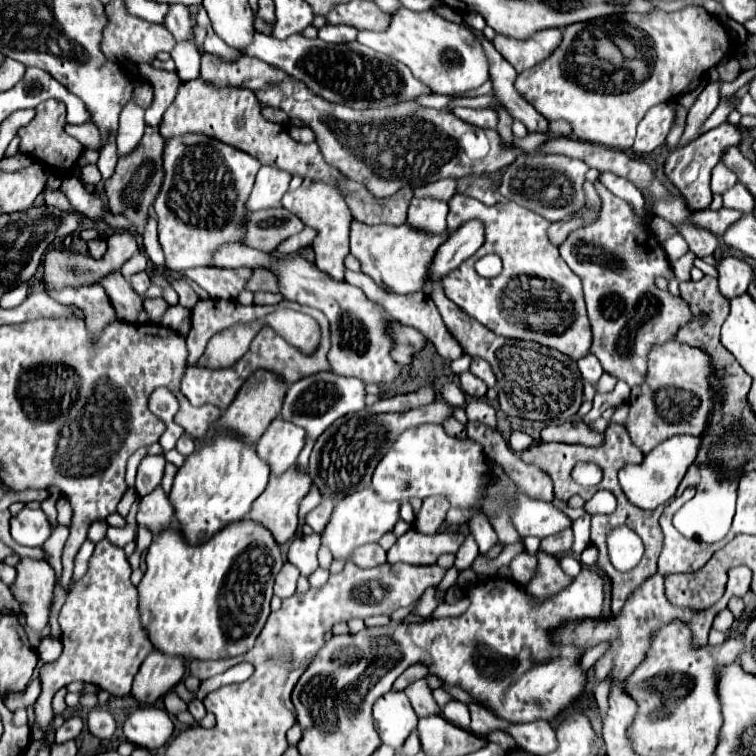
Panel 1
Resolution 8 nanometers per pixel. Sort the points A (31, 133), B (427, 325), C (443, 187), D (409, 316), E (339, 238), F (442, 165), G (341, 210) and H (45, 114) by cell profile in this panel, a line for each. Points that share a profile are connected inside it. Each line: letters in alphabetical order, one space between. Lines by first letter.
A H
B D
C
E G
F

